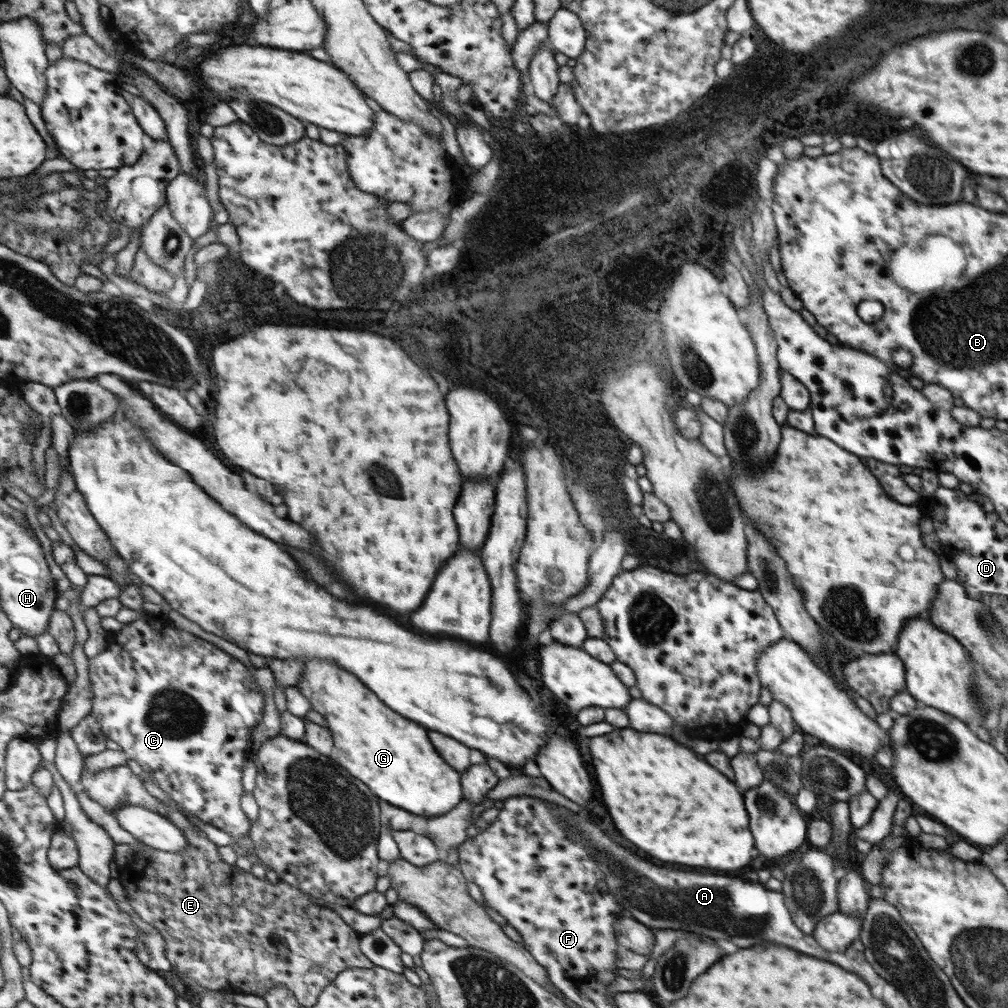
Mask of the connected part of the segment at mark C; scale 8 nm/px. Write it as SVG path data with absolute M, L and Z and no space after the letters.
M148 608L141 617L135 621L126 624L121 631L116 632L116 640L111 639L112 643L106 652L100 656L90 659L91 690L94 693L92 704L93 715L103 726L105 733L123 746L131 759L136 760L144 771L149 773L153 780L160 784L160 787L169 793L168 795L177 804L182 806L186 812L202 819L204 823L210 824L222 831L225 831L233 838L233 841L240 841L252 833L254 820L248 817L243 808L244 792L244 762L254 757L253 736L255 730L265 719L265 708L267 707L267 698L263 688L260 687L259 678L254 668L244 664L242 660L234 658L226 650L222 650L213 644L204 640L204 636L196 636L188 630L177 628L174 623L167 619L164 610Z

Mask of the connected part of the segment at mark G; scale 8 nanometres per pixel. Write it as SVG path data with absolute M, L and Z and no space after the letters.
M312 660L312 664L304 669L302 678L296 685L299 685L301 692L311 701L312 708L326 716L335 736L335 746L339 749L339 763L358 780L367 784L382 801L399 806L410 814L426 816L429 819L450 812L454 804L462 802L460 774L454 772L455 768L450 768L438 756L422 726L390 710L372 690L368 690L356 678L356 674L340 668L340 664L336 664L334 660Z

